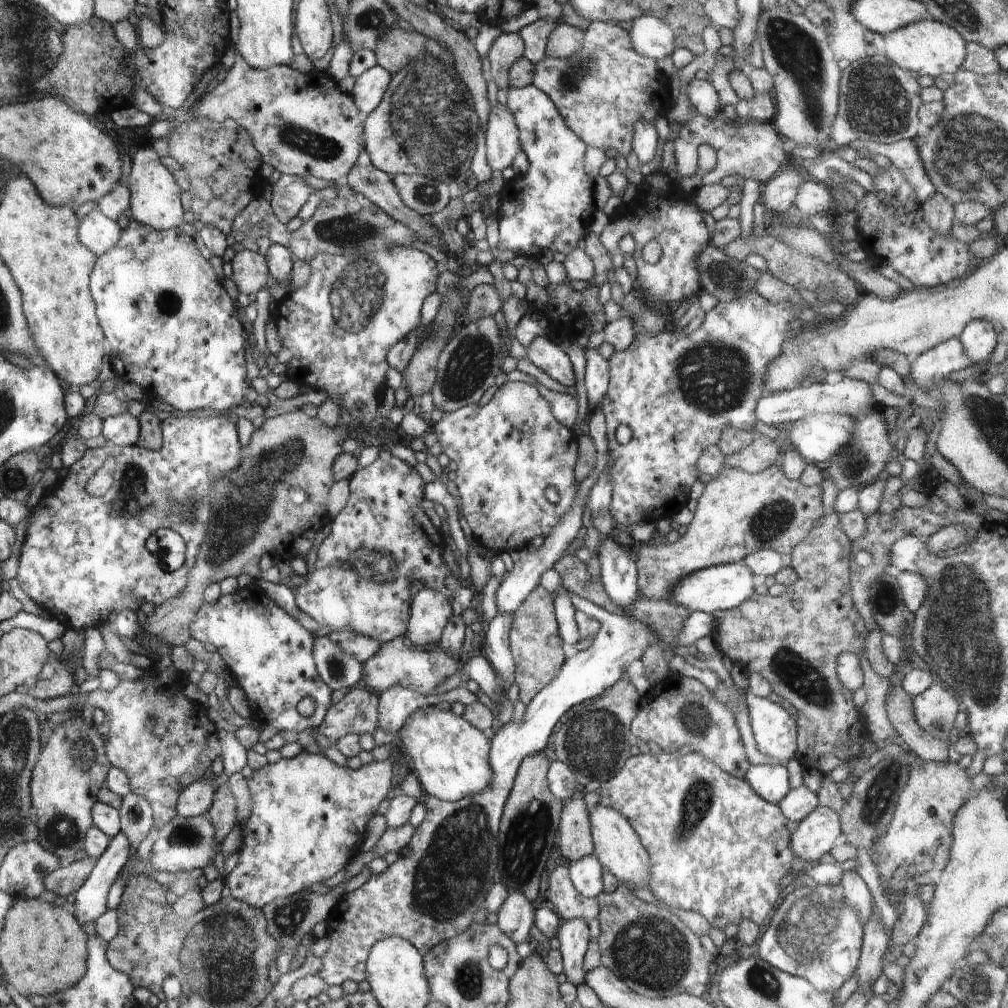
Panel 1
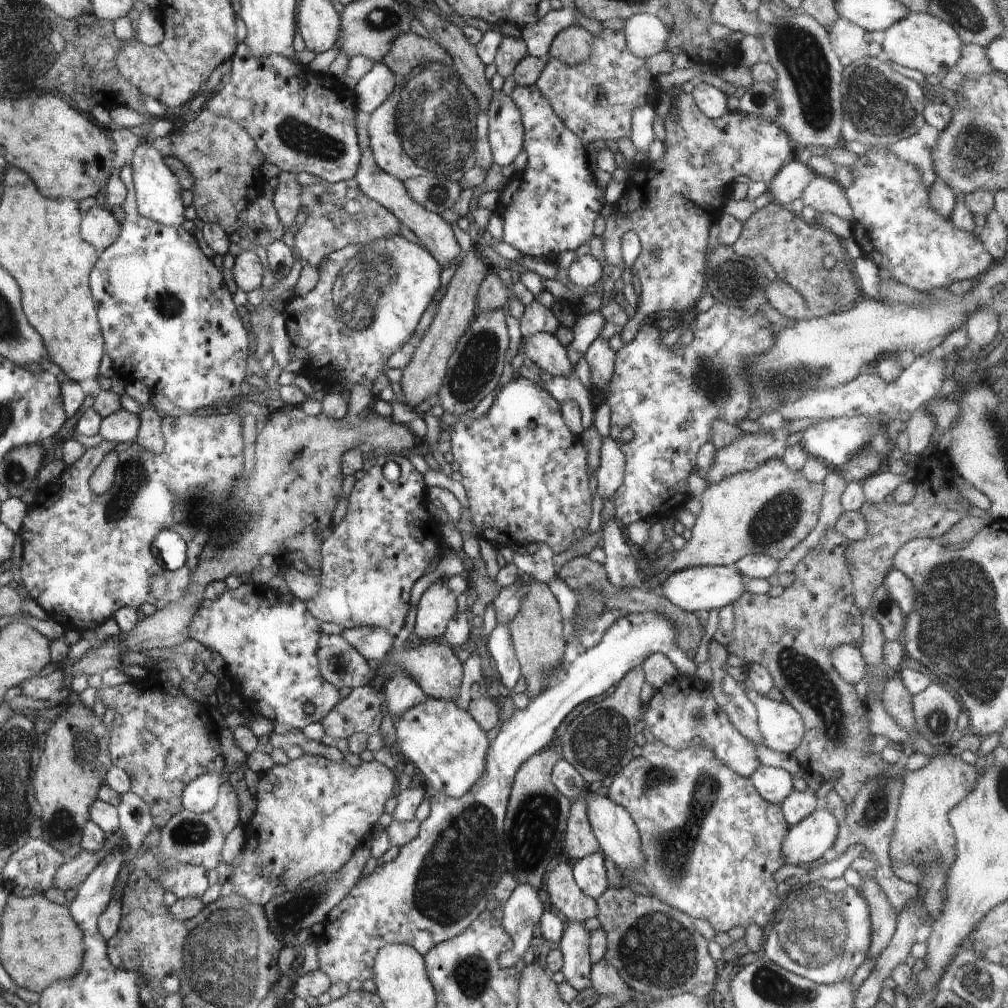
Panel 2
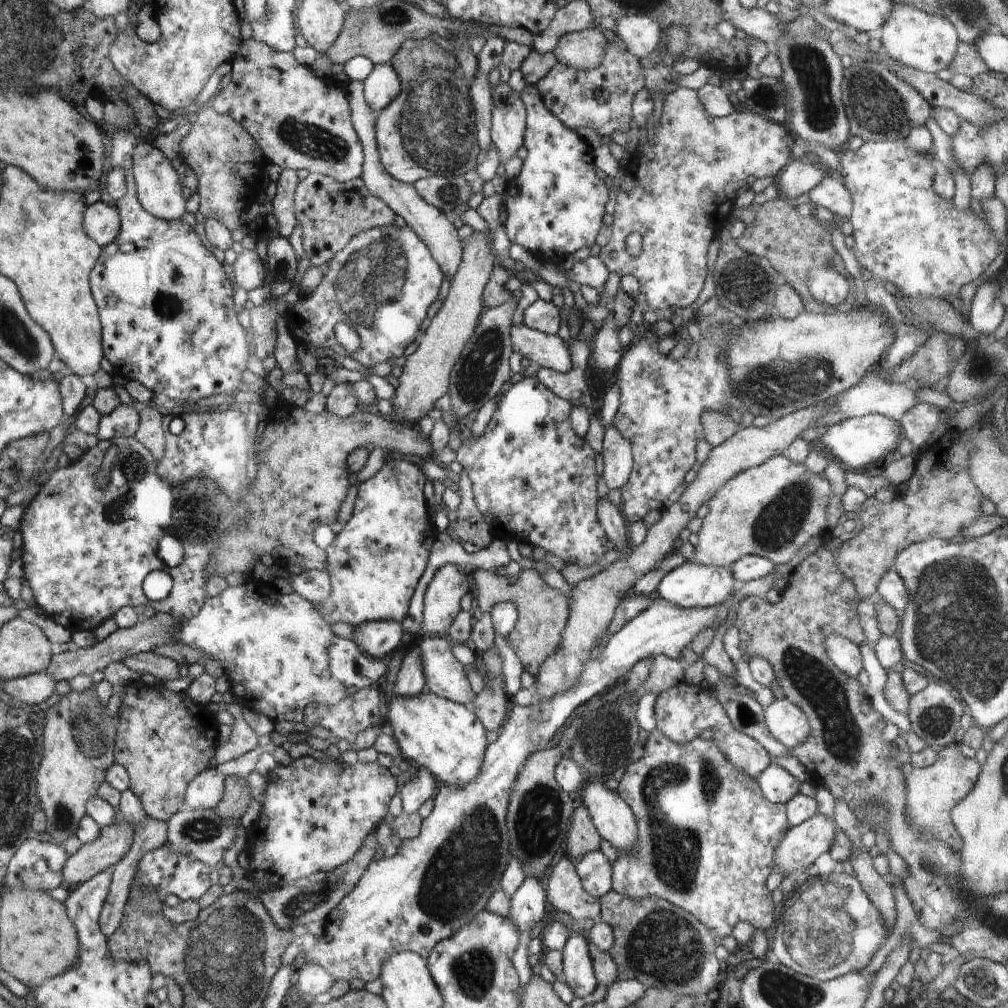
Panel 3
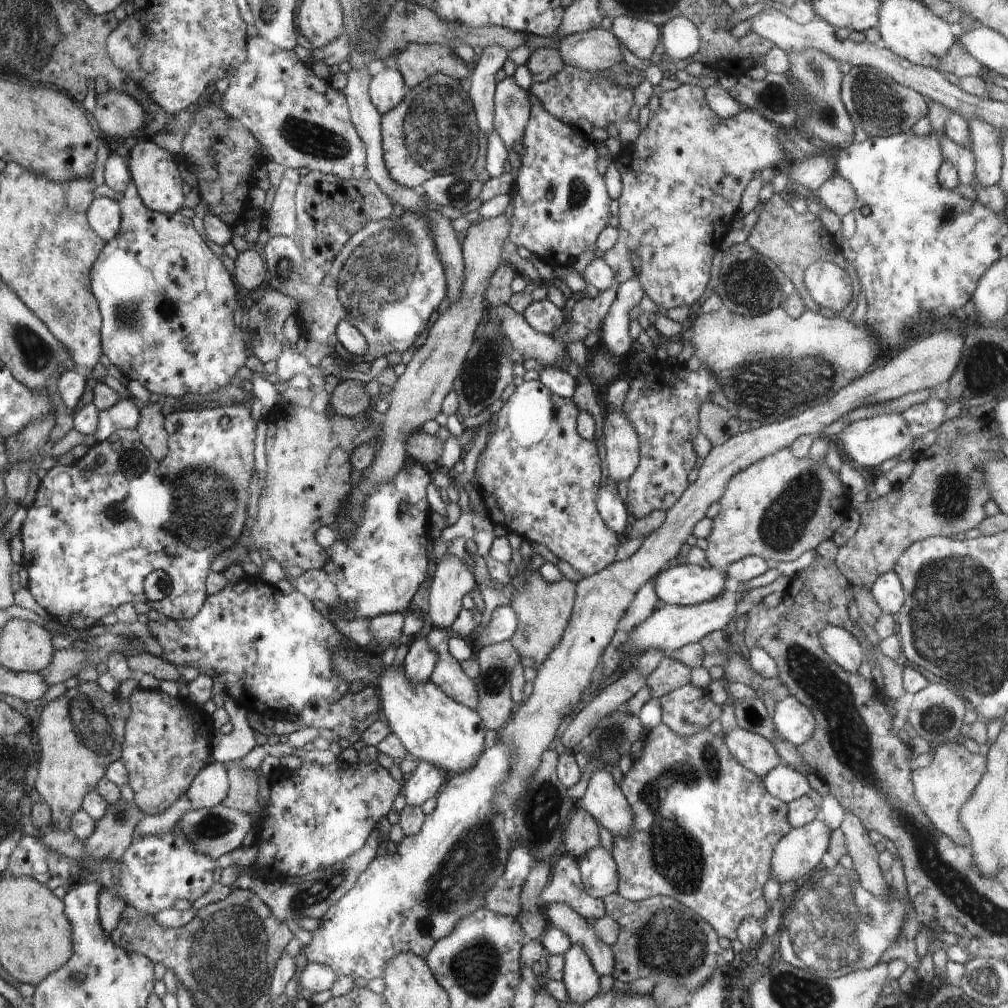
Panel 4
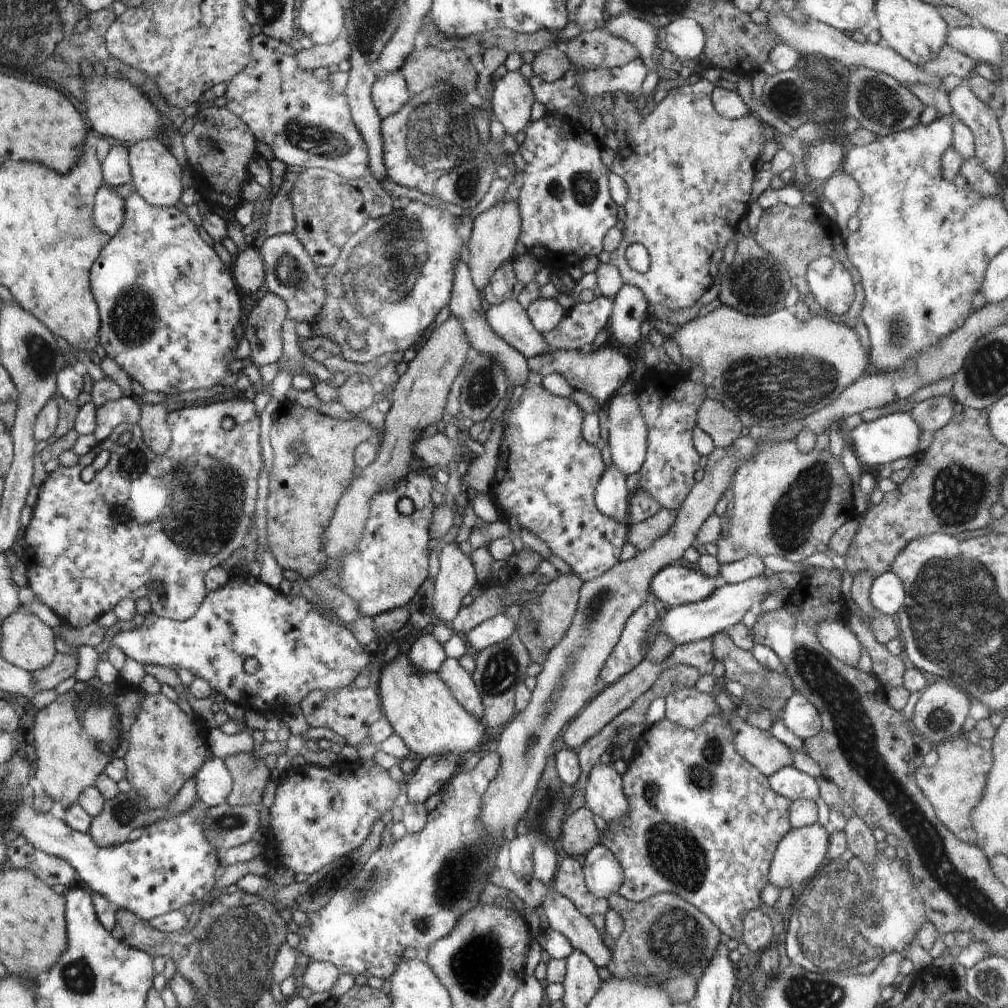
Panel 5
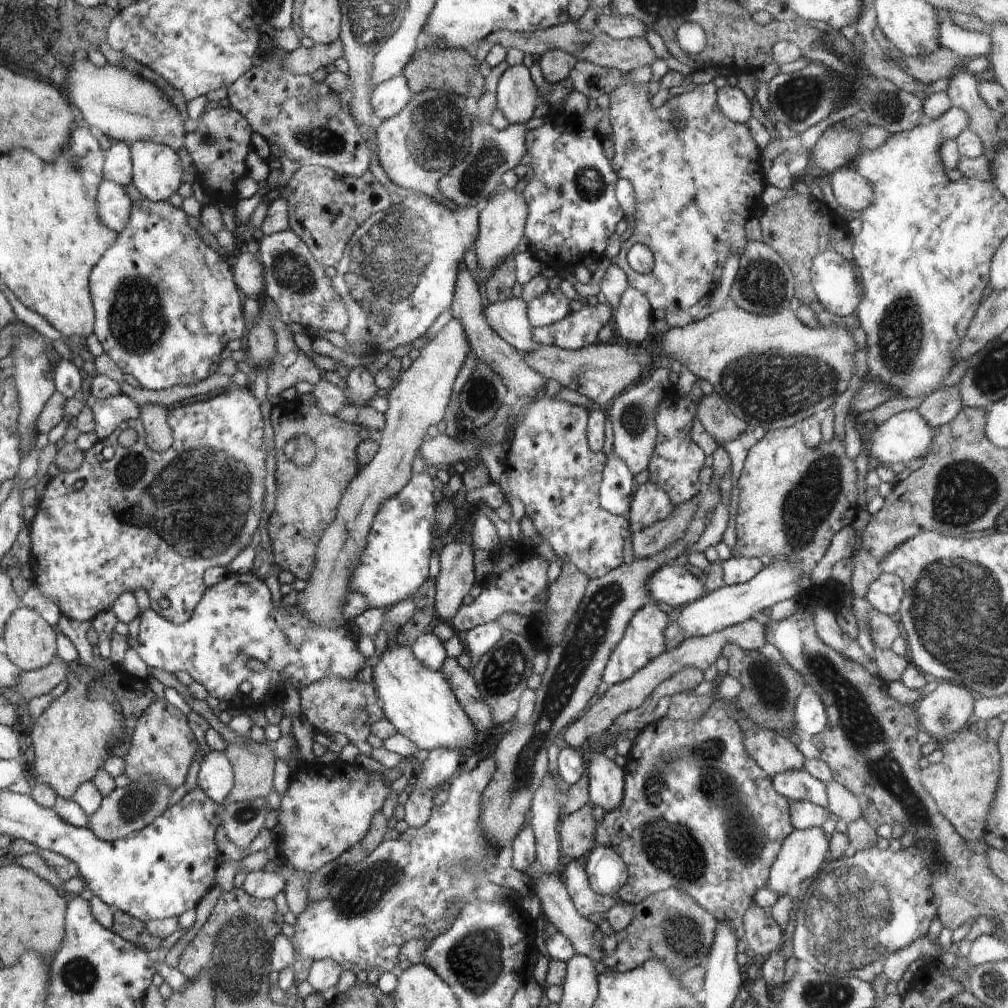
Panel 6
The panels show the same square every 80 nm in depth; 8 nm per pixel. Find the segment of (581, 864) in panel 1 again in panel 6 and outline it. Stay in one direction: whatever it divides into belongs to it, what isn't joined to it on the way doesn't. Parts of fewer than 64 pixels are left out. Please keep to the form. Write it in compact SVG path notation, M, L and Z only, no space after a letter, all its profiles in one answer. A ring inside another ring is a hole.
M602 844L595 846L586 858L582 863L591 889L601 895L616 895L630 876L620 855Z

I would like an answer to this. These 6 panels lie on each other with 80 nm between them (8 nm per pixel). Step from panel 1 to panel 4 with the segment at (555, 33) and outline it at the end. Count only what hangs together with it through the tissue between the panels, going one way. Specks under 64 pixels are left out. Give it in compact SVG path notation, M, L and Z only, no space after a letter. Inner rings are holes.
M600 27L566 35L559 51L564 64L598 74L623 62L620 46L610 30Z

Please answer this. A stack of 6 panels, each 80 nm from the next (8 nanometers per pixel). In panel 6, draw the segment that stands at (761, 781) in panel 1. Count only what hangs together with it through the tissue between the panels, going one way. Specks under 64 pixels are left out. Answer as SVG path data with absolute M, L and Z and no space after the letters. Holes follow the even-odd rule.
M806 770L778 773L772 780L776 792L788 800L798 799L813 802L821 807L827 806L825 783Z

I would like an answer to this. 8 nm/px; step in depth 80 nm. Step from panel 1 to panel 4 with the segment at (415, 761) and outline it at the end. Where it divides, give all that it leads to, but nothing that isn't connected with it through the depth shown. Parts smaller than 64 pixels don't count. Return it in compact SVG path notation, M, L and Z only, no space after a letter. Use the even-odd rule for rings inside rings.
M403 663L390 666L385 669L376 683L378 695L381 700L381 712L383 718L389 723L391 732L394 733L404 748L409 752L410 758L420 761L428 761L447 770L450 776L459 775L473 767L475 760L480 756L484 748L484 736L486 725L476 710L472 710L463 704L457 703L430 679L413 683L407 677Z

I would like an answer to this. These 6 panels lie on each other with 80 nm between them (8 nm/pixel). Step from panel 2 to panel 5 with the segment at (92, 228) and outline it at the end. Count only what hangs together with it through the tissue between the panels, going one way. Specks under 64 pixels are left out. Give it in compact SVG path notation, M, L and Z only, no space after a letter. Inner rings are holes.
M110 185L102 186L94 205L94 222L111 237L124 227L125 200L114 193Z

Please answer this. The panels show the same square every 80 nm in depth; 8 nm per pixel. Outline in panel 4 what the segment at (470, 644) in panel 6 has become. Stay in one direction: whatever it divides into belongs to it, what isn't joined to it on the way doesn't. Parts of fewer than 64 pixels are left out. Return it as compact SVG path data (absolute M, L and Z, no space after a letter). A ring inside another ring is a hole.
M498 606L491 620L479 632L484 637L484 645L501 643L512 638L517 629L517 616L511 606Z

